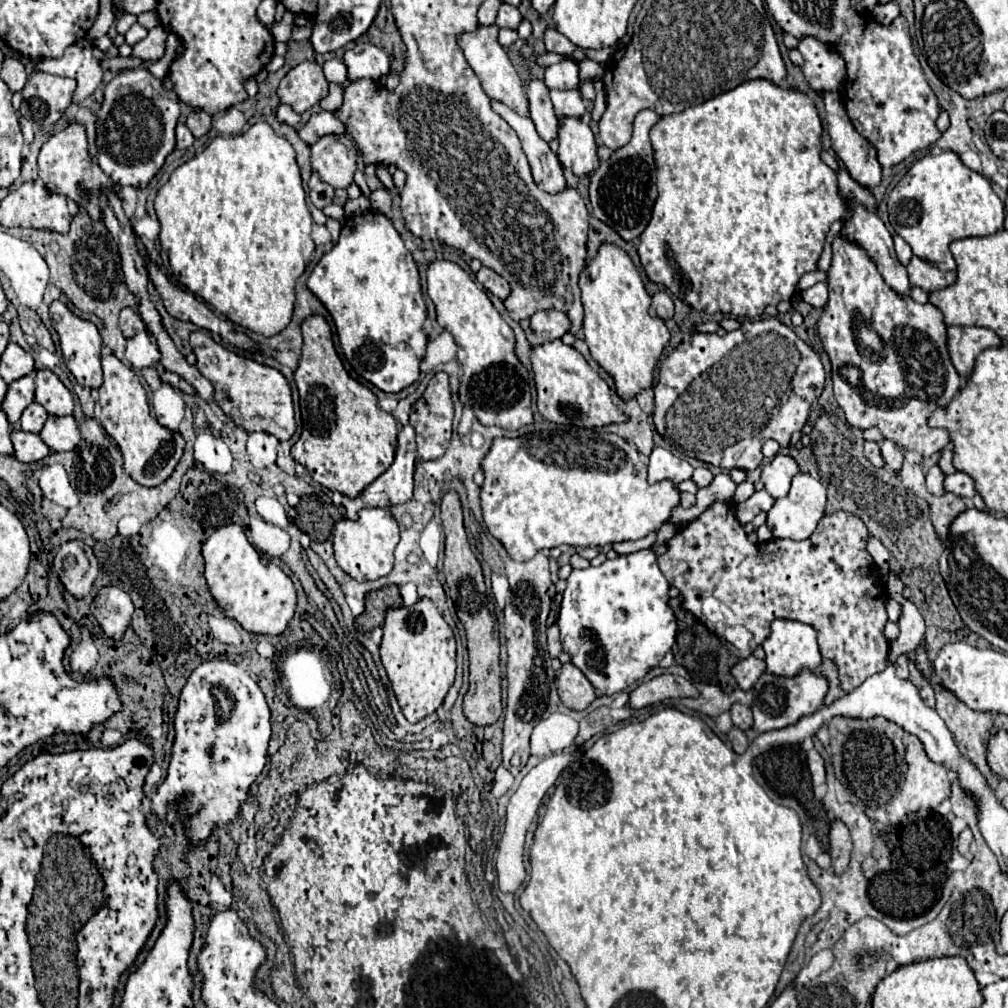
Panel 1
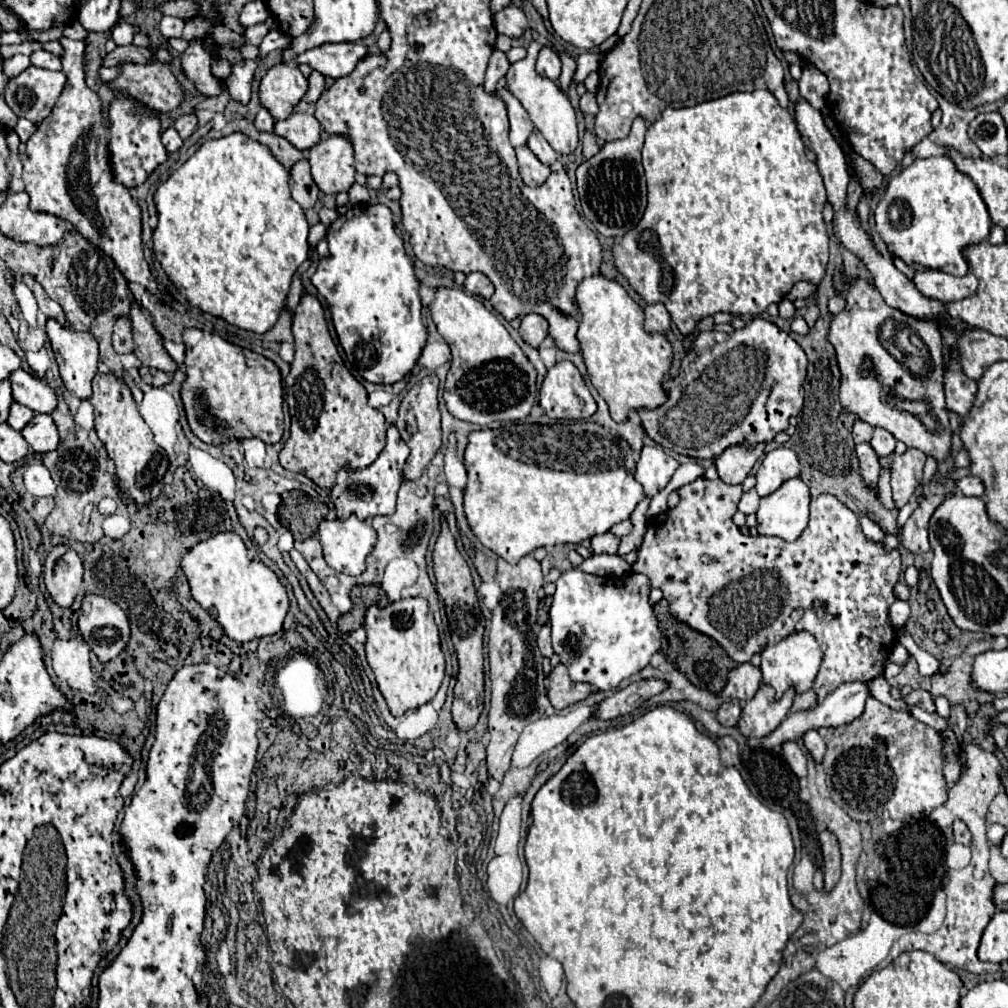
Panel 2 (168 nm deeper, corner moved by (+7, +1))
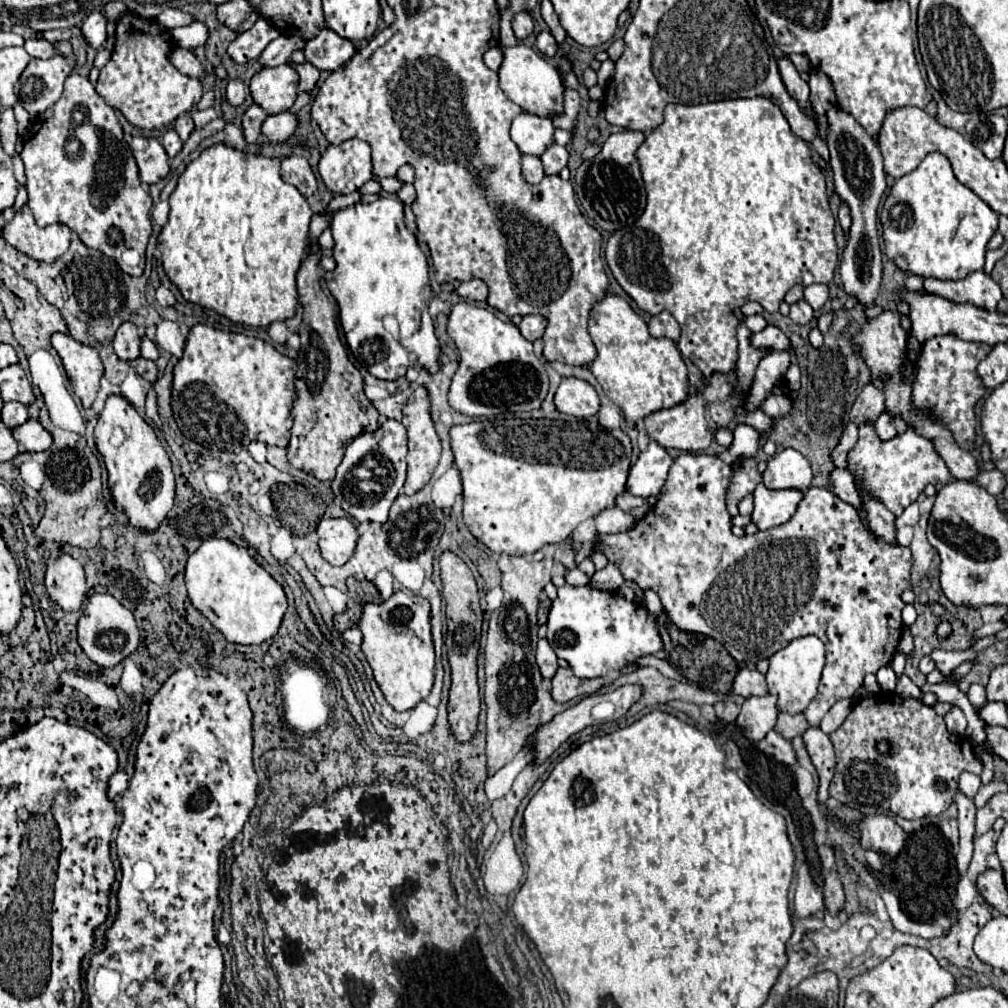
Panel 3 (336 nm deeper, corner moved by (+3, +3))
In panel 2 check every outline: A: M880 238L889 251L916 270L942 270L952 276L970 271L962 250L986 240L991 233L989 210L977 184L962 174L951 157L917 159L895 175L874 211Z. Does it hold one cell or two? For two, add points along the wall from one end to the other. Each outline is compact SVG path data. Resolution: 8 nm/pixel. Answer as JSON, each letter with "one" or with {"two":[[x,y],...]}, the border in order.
{"A":"one"}

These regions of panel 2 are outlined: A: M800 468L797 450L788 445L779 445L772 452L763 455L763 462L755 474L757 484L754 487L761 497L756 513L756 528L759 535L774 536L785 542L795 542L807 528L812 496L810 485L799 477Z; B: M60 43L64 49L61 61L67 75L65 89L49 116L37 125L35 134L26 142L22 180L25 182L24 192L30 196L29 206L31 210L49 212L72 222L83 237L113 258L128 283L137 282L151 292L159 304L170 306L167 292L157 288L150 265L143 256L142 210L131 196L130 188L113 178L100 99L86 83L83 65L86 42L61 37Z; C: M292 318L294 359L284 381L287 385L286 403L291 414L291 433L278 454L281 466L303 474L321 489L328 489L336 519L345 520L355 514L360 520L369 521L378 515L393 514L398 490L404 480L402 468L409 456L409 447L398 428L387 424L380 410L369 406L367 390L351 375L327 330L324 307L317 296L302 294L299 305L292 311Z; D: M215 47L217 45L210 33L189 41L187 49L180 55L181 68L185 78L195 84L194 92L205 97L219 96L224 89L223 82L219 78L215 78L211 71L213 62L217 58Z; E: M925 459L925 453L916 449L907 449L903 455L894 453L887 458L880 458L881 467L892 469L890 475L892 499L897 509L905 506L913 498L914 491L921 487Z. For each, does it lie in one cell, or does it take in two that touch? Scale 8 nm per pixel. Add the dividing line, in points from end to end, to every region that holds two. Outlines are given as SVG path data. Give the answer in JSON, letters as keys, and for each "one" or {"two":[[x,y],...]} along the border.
{"A":{"two":[[798,477],[786,479],[772,492],[761,497]]},"B":"one","C":{"two":[[388,424],[384,446],[376,458],[362,469],[343,468],[329,490]]},"D":"one","E":"one"}

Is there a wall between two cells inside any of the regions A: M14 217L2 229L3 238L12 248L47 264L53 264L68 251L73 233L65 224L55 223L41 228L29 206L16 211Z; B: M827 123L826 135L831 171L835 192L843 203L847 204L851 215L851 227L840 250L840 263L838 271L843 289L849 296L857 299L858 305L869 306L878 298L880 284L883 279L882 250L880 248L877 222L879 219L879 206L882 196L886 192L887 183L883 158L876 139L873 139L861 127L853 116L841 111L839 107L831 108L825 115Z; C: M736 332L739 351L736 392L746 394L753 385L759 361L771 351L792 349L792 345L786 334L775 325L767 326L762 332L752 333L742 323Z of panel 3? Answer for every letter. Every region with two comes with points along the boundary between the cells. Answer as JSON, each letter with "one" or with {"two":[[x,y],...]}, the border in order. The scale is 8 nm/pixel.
{"A":"one","B":"one","C":{"two":[[752,333],[750,339],[756,347],[768,346],[772,350]]}}

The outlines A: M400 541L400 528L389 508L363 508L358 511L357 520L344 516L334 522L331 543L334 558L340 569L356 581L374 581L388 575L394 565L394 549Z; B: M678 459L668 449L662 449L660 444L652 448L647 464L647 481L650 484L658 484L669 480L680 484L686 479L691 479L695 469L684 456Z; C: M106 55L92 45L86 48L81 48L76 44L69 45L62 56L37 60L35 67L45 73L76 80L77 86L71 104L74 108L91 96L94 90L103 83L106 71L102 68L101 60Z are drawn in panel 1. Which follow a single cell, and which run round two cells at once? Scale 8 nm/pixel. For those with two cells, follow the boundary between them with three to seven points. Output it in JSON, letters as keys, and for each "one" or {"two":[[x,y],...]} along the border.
{"A":"one","B":"one","C":"one"}

